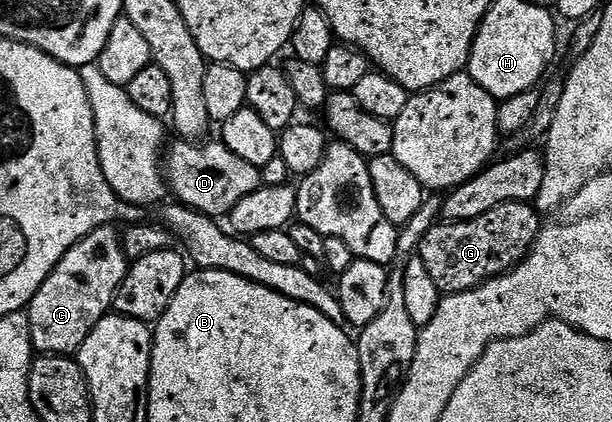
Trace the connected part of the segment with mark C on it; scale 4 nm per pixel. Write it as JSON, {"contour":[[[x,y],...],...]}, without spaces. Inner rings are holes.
{"contour":[[[102,225],[85,239],[78,240],[64,254],[62,261],[58,261],[50,277],[46,277],[42,289],[34,293],[26,308],[33,352],[75,356],[82,341],[90,337],[94,325],[113,310],[116,290],[122,285],[130,266],[121,232],[116,229],[112,225]]]}

